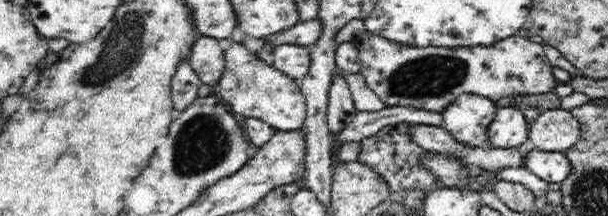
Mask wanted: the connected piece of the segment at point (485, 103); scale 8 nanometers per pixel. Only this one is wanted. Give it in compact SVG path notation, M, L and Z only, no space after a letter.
M463 93L442 110L442 128L465 146L489 147L491 144L489 144L489 140L487 140L487 131L491 122L494 120L495 112L497 112L497 110L496 102L489 98L480 97L479 95L471 93Z

